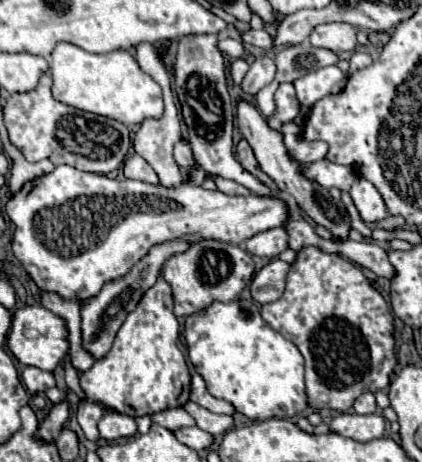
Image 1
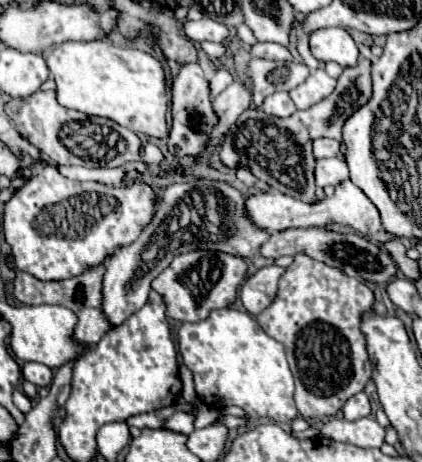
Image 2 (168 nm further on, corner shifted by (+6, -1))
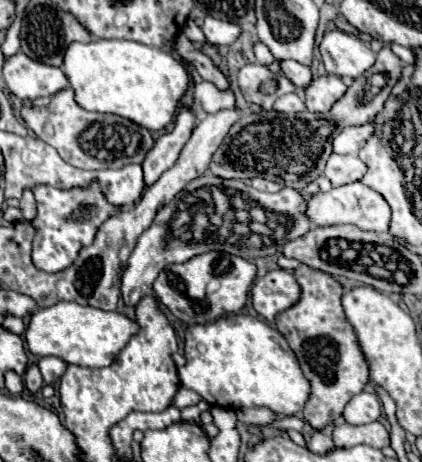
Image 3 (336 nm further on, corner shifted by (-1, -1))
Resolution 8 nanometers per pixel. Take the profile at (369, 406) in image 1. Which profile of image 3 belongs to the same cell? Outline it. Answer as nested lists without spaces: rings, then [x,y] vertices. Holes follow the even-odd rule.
[[[364,390],[356,394],[344,408],[344,418],[348,424],[368,424],[378,420],[382,414],[380,396],[372,390]]]

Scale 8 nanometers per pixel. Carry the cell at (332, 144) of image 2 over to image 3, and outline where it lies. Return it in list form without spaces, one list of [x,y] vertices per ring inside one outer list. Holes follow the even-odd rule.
[[[364,124],[360,128],[344,128],[338,136],[332,140],[332,150],[336,154],[356,154],[368,136],[372,136],[372,124]]]

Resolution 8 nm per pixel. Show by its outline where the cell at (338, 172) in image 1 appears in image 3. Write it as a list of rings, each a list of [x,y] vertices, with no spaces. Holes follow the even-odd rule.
[[[332,154],[324,168],[324,176],[332,182],[332,186],[356,182],[364,176],[364,172],[366,164],[358,156],[340,156],[340,154]]]

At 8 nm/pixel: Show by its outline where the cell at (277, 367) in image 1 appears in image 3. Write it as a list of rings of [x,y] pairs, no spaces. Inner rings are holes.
[[[228,314],[210,324],[188,326],[184,356],[186,366],[178,368],[182,386],[194,390],[212,406],[234,410],[266,406],[282,418],[298,414],[310,396],[310,384],[302,376],[286,338],[256,316]]]

